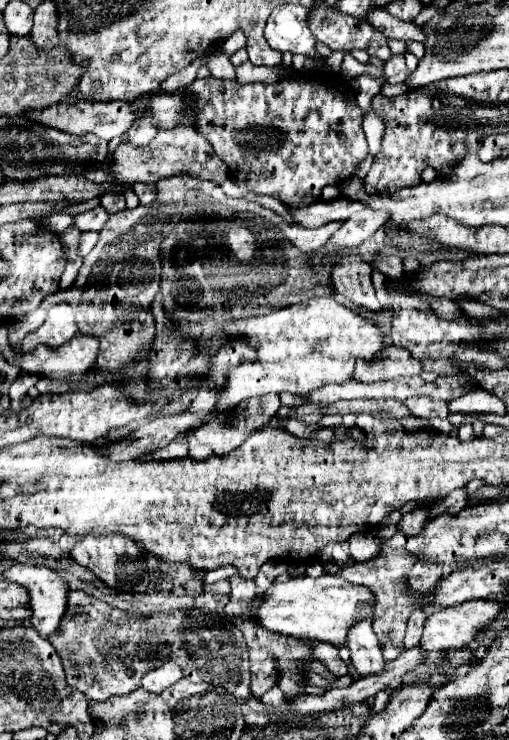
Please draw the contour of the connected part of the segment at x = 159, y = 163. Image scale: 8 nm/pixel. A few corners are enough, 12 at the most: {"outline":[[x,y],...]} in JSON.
{"outline":[[186,124],[144,148],[120,144],[108,174],[122,184],[182,174],[222,184],[228,168]]}

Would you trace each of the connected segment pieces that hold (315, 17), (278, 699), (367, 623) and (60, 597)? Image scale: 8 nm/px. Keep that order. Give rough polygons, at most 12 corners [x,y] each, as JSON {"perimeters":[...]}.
{"perimeters":[[[314,8],[308,22],[332,50],[360,48],[382,62],[388,40],[366,20]],[[278,686],[268,690],[261,700],[271,706],[282,705],[285,700]],[[372,618],[354,624],[346,646],[358,674],[382,672],[386,660]],[[18,562],[4,578],[26,586],[32,626],[46,638],[66,612],[66,580]]]}

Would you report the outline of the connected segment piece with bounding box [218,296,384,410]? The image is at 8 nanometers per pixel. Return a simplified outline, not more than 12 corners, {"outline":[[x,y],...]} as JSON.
{"outline":[[316,296],[300,314],[224,324],[258,368],[228,374],[218,410],[352,380],[382,328]]}

